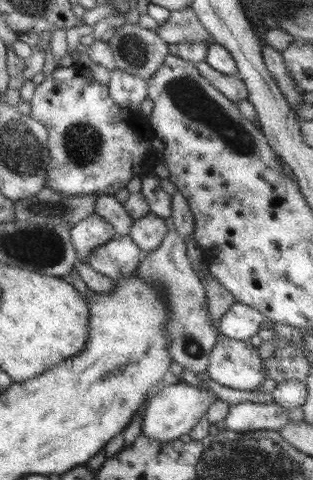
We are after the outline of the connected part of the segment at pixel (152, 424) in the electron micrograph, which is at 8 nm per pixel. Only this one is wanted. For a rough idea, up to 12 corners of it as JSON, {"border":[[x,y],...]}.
{"border":[[185,382],[145,403],[142,433],[161,443],[187,435],[217,399]]}

